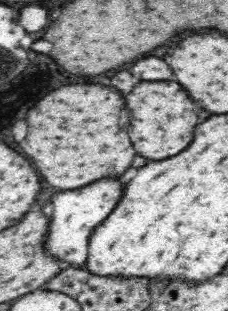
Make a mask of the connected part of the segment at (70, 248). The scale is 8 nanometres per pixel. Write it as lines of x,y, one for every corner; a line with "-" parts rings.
104,178
84,188
54,194
52,196
54,212
50,216
52,222
50,222
50,232
46,240
46,250
52,256
62,258
61,264
70,267
74,264
82,265
88,256
90,232
95,226
106,220
106,217
116,208
122,196
122,190
124,190
124,184
120,182
120,178

